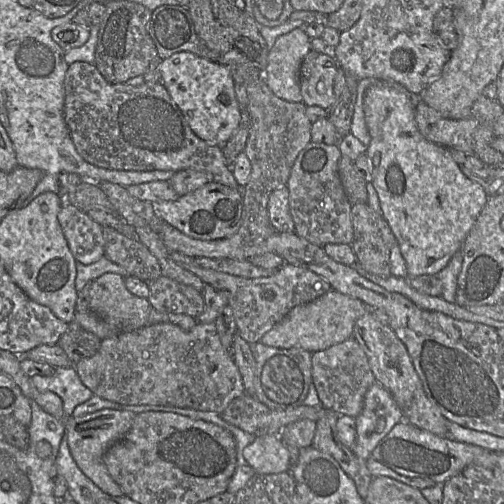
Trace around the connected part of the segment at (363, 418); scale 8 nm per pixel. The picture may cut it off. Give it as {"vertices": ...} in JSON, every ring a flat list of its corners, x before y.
{"vertices":[[375,382,366,392,363,408,355,417,356,441,353,453,363,460,369,459,380,440,403,420,404,413,391,393]]}

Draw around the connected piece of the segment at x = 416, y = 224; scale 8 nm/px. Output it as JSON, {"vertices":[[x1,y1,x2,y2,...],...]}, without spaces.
{"vertices":[[377,82,367,89,364,117,371,140,365,155,372,164,371,183,377,191,383,217,397,239,408,276,437,275,460,251,488,196,480,184,464,175,447,148,430,142,420,133,415,119,416,97,395,82]]}

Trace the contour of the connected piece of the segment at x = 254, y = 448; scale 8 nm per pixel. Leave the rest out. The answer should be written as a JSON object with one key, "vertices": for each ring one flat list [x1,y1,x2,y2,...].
{"vertices":[[263,435,245,447,243,456,257,474,291,471,290,452,279,435]]}

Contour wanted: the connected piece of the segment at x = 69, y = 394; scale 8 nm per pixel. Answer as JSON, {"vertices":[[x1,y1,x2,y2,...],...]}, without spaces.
{"vertices":[[74,366,55,367,51,376,35,375,30,379,38,390,53,392,61,398,66,417,71,417,76,406,94,395,82,383]]}

